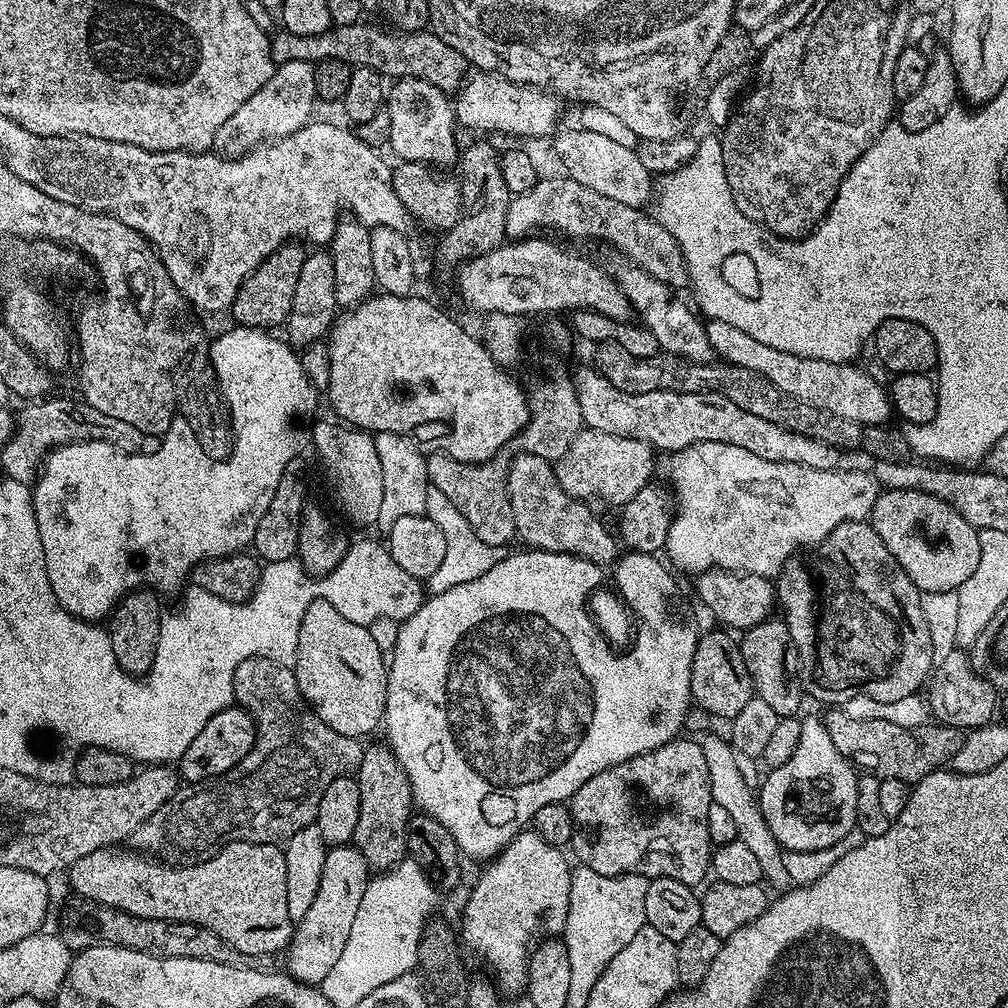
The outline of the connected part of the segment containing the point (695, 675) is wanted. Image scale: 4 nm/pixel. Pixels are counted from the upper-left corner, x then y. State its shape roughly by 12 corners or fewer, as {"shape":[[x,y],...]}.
{"shape":[[703,633],[693,705],[731,722],[754,689],[737,637]]}

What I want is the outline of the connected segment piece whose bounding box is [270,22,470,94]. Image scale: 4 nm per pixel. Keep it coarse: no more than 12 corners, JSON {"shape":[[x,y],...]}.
{"shape":[[361,22],[271,37],[272,58],[341,60],[452,94],[470,65],[435,32]]}

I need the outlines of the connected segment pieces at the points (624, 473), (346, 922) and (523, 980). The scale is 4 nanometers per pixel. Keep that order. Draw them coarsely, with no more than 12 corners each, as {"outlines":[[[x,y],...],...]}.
{"outlines":[[[584,428],[555,461],[575,500],[623,506],[653,479],[654,449]],[[352,844],[328,848],[287,975],[318,986],[346,950],[370,869]],[[535,830],[483,865],[458,936],[516,992],[570,910],[572,868]]]}

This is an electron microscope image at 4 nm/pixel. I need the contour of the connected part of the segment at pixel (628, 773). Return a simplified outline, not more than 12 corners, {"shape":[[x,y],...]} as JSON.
{"shape":[[695,739],[610,766],[570,801],[570,848],[607,876],[709,875]]}

